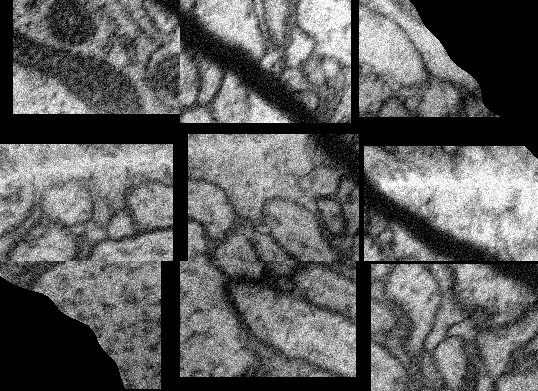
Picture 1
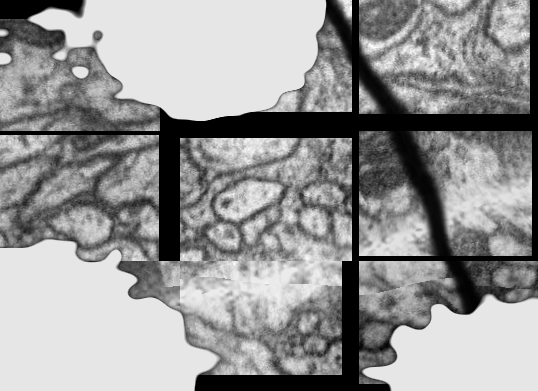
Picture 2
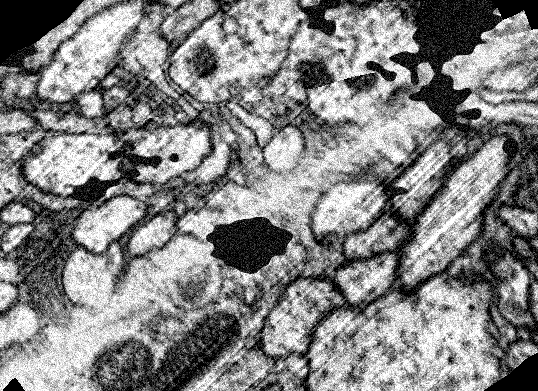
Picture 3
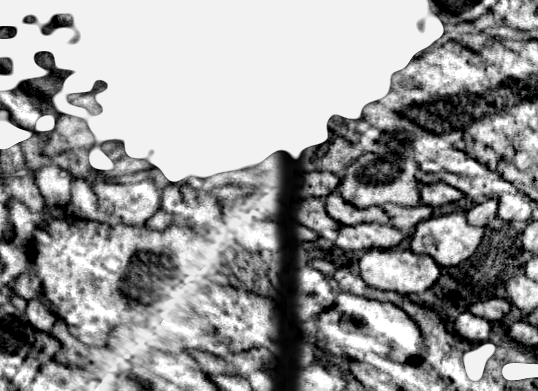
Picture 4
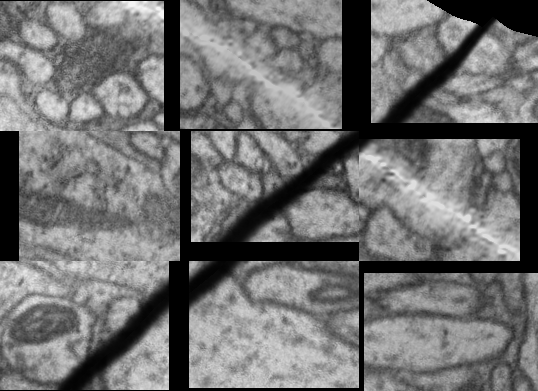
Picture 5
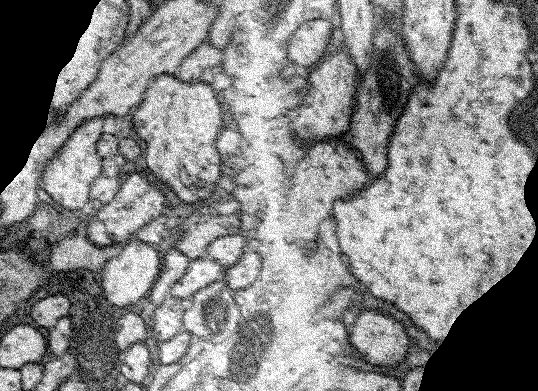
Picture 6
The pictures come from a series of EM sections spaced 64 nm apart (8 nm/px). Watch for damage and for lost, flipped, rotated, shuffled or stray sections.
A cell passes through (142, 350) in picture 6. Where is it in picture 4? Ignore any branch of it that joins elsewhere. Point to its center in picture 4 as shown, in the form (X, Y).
(483, 214)

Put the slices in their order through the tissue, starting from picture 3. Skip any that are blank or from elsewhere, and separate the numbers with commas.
3, 1, 4, 5, 2, 6

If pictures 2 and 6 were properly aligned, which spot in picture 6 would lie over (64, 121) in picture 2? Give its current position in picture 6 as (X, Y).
(429, 82)

